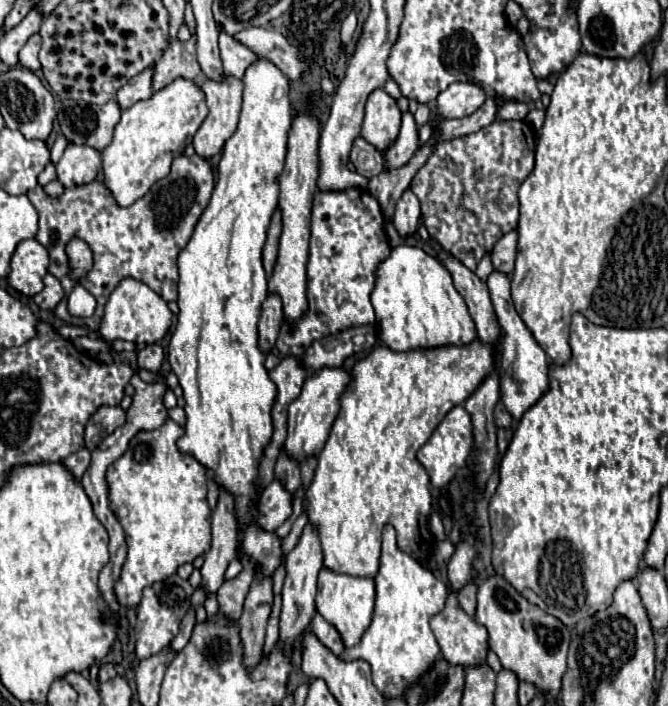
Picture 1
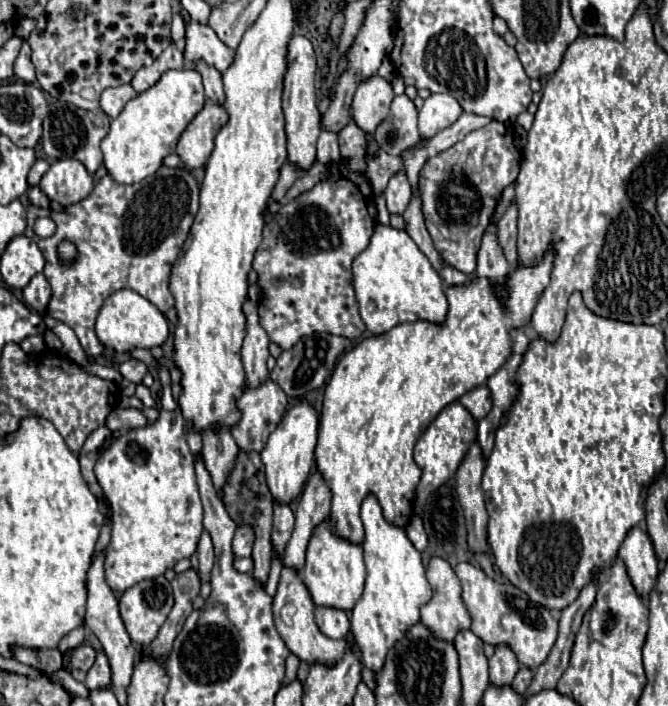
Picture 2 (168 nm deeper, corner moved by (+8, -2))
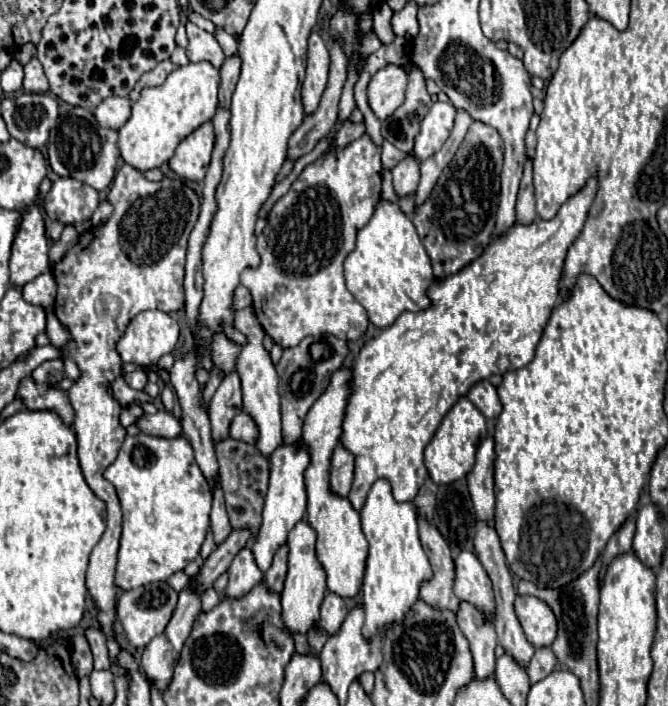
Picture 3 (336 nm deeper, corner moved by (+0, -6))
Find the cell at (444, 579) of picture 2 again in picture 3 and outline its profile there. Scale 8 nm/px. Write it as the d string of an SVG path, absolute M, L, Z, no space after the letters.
M417 516L417 522L419 522L421 546L433 568L433 576L429 580L421 582L419 596L427 604L435 604L437 608L457 610L459 598L451 592L451 584L455 580L455 566L453 566L449 544L439 534L437 526L431 524L425 516Z

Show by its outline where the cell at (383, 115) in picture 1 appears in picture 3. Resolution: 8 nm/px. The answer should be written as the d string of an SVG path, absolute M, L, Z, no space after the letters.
M387 64L381 68L369 82L367 96L369 104L379 120L385 120L403 104L405 100L405 88L407 88L407 72L403 66Z

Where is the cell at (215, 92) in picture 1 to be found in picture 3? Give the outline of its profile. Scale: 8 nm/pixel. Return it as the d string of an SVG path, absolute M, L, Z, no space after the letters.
M205 122L177 146L173 158L169 160L169 168L179 178L201 182L205 178L207 164L211 160L213 144L215 132L211 128L211 122Z

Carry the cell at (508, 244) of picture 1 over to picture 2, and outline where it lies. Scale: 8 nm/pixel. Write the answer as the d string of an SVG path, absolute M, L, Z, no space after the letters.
M515 204L499 220L497 240L499 240L499 246L501 246L507 262L513 264L517 260L517 248L515 248L515 242L517 242L517 208L515 208Z

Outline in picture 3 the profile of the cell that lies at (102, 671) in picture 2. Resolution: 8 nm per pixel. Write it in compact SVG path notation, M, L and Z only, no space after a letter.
M89 626L85 630L85 638L91 646L91 652L93 652L93 658L95 658L95 668L109 668L109 656L107 656L107 642L105 642L105 636L99 628L95 626Z

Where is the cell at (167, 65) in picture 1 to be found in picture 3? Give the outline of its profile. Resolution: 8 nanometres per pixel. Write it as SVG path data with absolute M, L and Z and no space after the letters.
M163 60L163 62L159 62L151 72L145 72L145 74L141 76L141 80L135 84L135 88L129 92L129 100L135 102L145 86L161 86L161 84L165 82L167 74L169 74L173 68L175 68L175 66L171 64L171 60Z

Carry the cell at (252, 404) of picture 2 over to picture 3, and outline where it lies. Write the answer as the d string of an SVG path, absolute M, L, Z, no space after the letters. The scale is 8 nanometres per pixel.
M239 412L229 426L229 436L247 444L253 444L257 440L257 432L255 432L255 422L251 420L251 416L247 416L245 412Z

